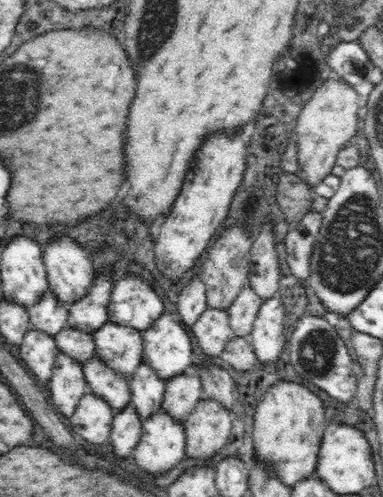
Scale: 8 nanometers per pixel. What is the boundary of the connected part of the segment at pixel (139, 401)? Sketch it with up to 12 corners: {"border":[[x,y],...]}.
{"border":[[140,363],[130,378],[142,422],[161,408],[166,380]]}

